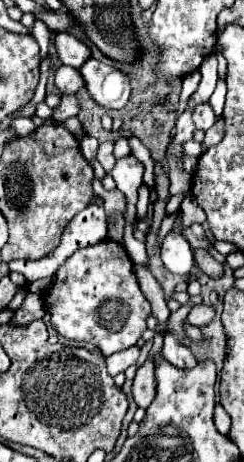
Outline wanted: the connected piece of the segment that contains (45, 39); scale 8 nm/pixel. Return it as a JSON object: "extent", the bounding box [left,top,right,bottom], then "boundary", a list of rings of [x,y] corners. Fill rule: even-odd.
{"extent":[31,20,50,61],"boundary":[[[37,20],[32,27],[31,33],[39,45],[42,61],[48,56],[50,29],[43,22]]]}

